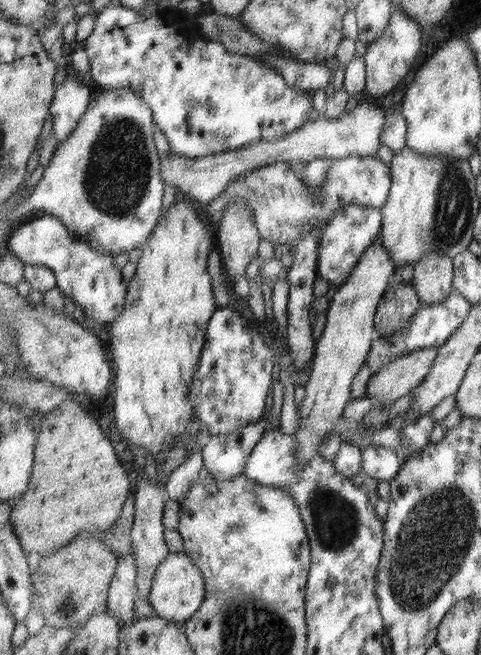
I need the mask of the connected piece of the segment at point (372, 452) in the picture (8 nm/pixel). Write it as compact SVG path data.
M373 445L364 446L362 476L370 476L378 481L392 481L403 466L404 458L399 456L393 449L377 447Z

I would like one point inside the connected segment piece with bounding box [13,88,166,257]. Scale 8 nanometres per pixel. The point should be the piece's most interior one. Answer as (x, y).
(105, 183)

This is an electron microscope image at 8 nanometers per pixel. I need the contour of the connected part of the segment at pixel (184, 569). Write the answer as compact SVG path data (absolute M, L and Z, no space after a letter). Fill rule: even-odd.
M170 553L155 573L149 602L156 616L178 623L188 621L206 600L206 580L198 564L187 553Z

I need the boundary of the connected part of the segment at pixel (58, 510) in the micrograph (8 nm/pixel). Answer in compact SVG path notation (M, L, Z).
M67 400L43 418L39 442L35 447L30 488L21 498L12 500L10 523L14 525L15 534L28 555L37 558L54 554L82 532L94 532L97 537L102 537L109 531L122 515L123 507L132 494L131 486L133 482L99 422L77 402Z

